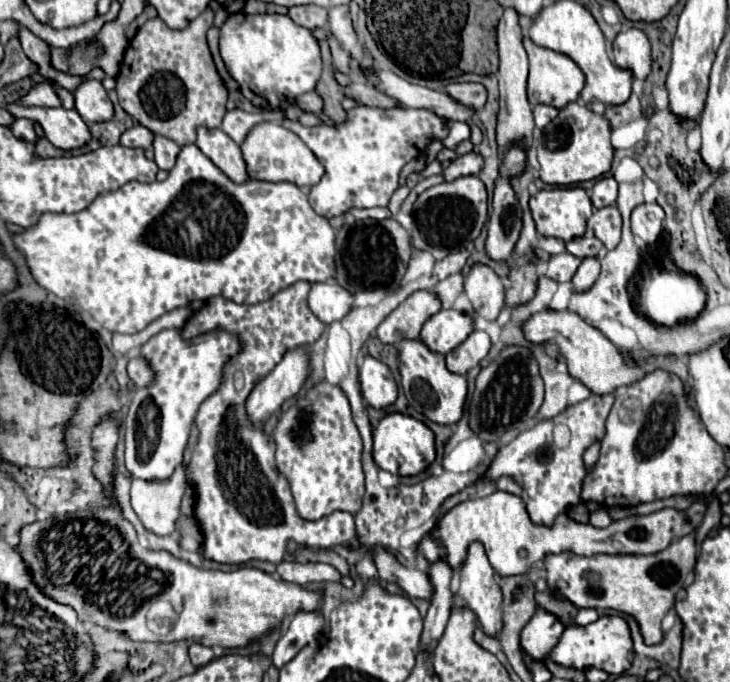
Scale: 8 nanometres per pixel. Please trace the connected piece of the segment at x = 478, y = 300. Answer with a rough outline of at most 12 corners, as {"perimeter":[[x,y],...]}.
{"perimeter":[[472,266],[464,292],[474,312],[494,322],[504,284],[488,266]]}

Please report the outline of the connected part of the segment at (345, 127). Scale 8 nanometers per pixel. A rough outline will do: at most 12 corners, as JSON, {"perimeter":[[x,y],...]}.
{"perimeter":[[346,110],[292,128],[324,164],[324,218],[388,206],[400,170],[444,140],[428,110]]}

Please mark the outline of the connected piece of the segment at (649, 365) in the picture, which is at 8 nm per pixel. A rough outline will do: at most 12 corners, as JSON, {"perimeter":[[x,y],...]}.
{"perimeter":[[538,312],[534,344],[556,342],[574,376],[610,394],[662,368],[688,388],[682,358],[622,354],[574,312]]}

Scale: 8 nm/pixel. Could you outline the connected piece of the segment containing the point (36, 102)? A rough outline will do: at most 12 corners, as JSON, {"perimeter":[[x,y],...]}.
{"perimeter":[[38,82],[20,106],[60,106],[62,102],[50,84]]}

